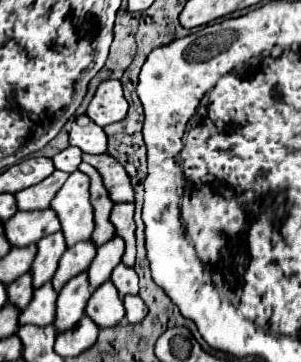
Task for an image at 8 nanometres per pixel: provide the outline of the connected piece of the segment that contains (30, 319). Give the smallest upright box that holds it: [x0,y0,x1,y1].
[17,283,57,327]

